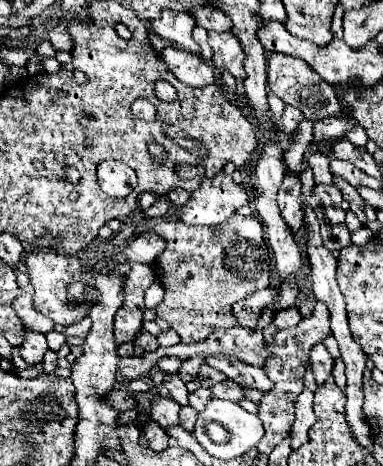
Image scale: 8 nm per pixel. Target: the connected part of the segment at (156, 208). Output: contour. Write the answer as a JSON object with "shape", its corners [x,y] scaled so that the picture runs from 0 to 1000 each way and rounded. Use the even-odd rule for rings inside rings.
{"shape":[[[413,425],[376,459],[381,468],[413,468],[413,464],[428,464],[444,446],[449,446],[449,433],[439,425]]]}

